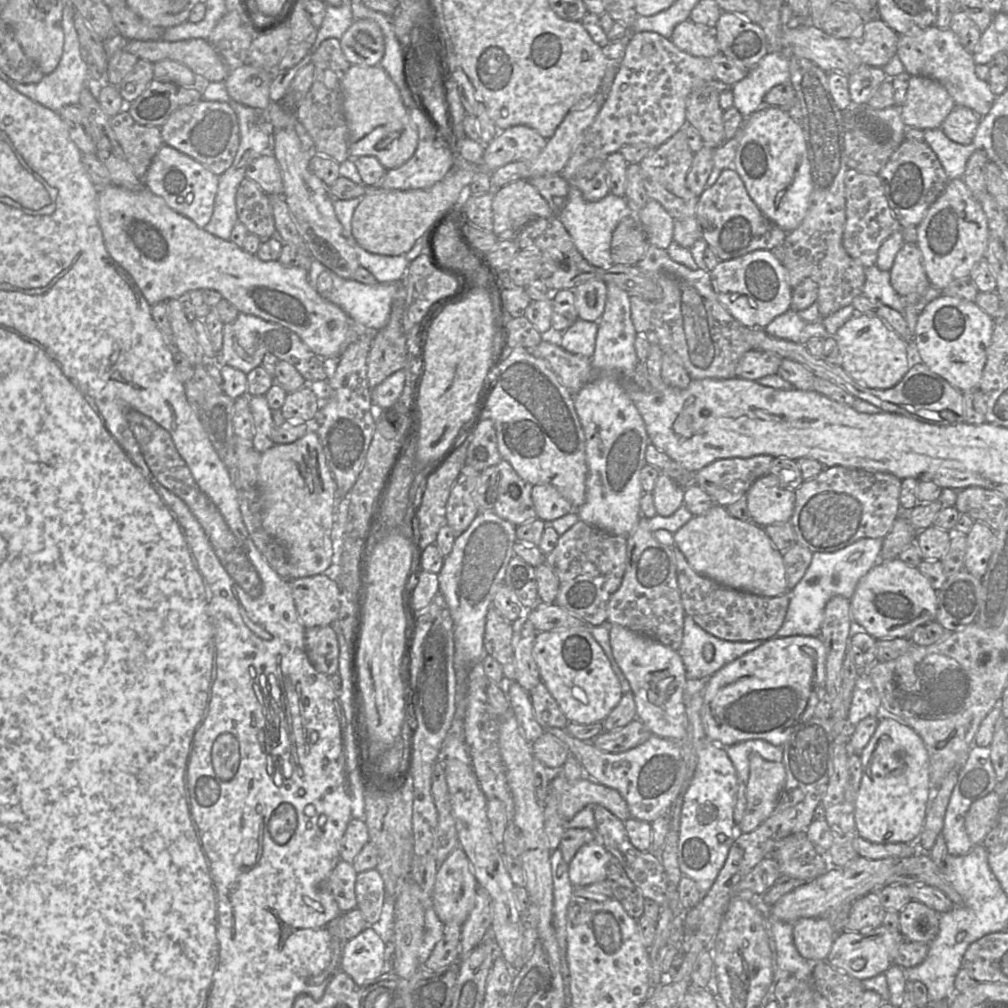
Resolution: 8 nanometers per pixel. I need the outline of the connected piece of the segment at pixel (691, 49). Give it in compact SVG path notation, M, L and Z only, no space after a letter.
M690 19L674 28L670 40L677 48L692 56L711 58L720 53L716 28L693 23Z

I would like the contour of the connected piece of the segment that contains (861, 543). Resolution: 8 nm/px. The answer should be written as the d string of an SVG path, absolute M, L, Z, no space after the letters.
M863 538L851 545L836 552L814 552L812 560L802 579L797 585L788 590L789 604L785 620L779 629L777 636L819 636L822 622L824 620L824 611L827 602L834 596L840 595L850 599L860 579L881 559L881 551L884 538Z

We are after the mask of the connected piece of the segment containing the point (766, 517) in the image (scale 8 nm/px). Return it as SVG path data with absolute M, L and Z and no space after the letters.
M768 473L758 478L746 492L751 519L761 527L790 522L795 506L795 491L784 488Z

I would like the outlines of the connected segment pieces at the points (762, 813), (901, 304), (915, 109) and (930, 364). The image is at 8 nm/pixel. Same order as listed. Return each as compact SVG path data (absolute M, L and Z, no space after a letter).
M758 753L750 754L750 775L746 784L746 808L739 831L750 833L774 812L786 783L783 762L768 761Z
M873 265L866 268L865 275L862 294L871 302L889 306L904 315L905 301L892 287L890 271L882 271Z
M910 75L901 117L908 128L919 130L941 128L956 103L947 89L937 80Z
M941 294L926 305L918 318L914 343L919 361L961 392L973 391L987 362L995 320L975 302Z

